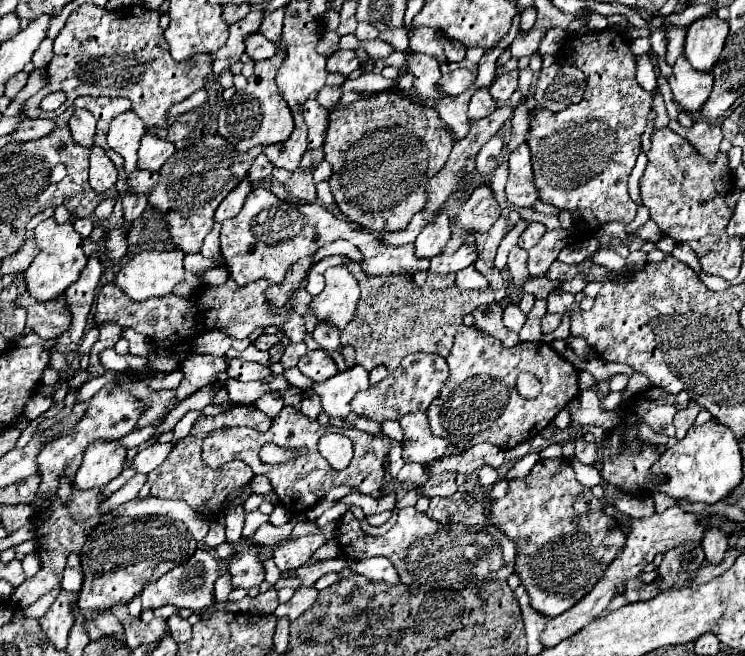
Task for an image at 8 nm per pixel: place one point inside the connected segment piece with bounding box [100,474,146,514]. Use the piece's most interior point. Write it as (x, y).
(128, 491)

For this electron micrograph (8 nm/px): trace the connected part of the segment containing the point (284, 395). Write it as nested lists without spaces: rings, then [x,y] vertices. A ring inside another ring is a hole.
[[[286,388],[286,390],[276,390],[276,392],[272,392],[272,394],[276,394],[278,398],[282,398],[282,402],[284,402],[284,406],[290,406],[290,408],[294,408],[296,412],[300,412],[300,404],[302,404],[302,400],[304,400],[304,392],[302,390],[298,390],[298,388]]]

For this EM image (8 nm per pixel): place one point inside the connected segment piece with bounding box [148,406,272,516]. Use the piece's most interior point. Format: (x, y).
(182, 476)

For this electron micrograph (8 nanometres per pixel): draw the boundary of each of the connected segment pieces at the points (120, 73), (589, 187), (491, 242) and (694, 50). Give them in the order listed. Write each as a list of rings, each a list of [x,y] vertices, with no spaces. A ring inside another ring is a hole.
[[[94,4],[78,6],[68,16],[60,34],[54,38],[54,58],[50,60],[50,64],[46,68],[48,70],[46,88],[42,88],[38,94],[34,94],[32,98],[28,98],[22,104],[20,116],[54,120],[56,116],[60,116],[60,112],[64,112],[68,106],[72,106],[74,98],[78,98],[78,96],[122,96],[132,102],[132,110],[136,112],[136,116],[142,118],[144,124],[150,124],[154,128],[158,128],[158,126],[168,128],[172,124],[172,120],[168,118],[168,110],[174,104],[186,100],[196,90],[202,90],[208,86],[212,58],[208,54],[198,54],[190,60],[176,62],[168,54],[168,50],[160,48],[160,44],[158,44],[164,34],[164,30],[158,26],[158,20],[160,20],[160,14],[156,10],[148,10],[144,6],[128,6],[128,8],[120,8],[116,12],[104,12],[104,8],[94,6]],[[58,90],[66,92],[66,102],[56,112],[36,112],[36,108],[40,106],[40,100],[46,94],[58,92]]]
[[[607,27],[602,32],[588,36],[568,38],[568,48],[564,58],[578,70],[584,70],[584,98],[578,104],[572,104],[560,112],[546,109],[532,113],[533,120],[526,142],[532,152],[534,168],[534,186],[544,204],[552,204],[558,210],[568,210],[576,214],[576,236],[592,238],[602,224],[622,222],[628,224],[636,216],[636,204],[628,194],[628,176],[640,154],[640,136],[648,126],[648,116],[652,112],[652,94],[646,92],[636,82],[636,56],[630,50],[630,42],[615,28]]]
[[[500,216],[488,232],[476,232],[474,234],[476,250],[478,250],[478,258],[476,258],[474,266],[490,282],[490,288],[494,290],[498,302],[506,294],[506,286],[504,286],[500,272],[496,272],[492,266],[496,256],[496,248],[500,244],[500,240],[504,238],[504,234],[506,234],[506,216]]]
[[[716,16],[698,18],[688,26],[684,56],[698,72],[712,72],[720,58],[724,40],[728,36],[728,22]]]

